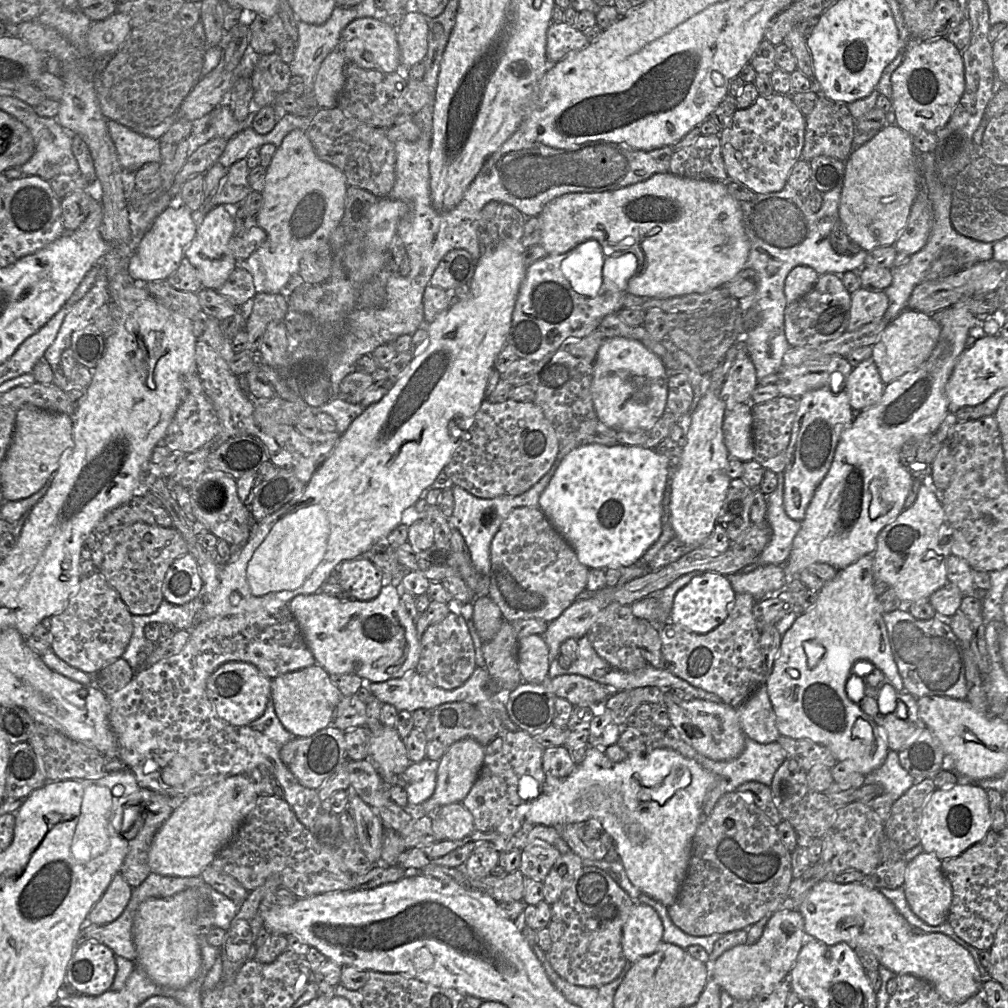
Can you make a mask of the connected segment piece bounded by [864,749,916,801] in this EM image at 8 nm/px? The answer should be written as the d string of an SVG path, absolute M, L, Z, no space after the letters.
M889 749L885 761L876 770L865 775L864 784L878 784L883 793L893 801L901 797L912 785L915 779L901 766L898 752Z

